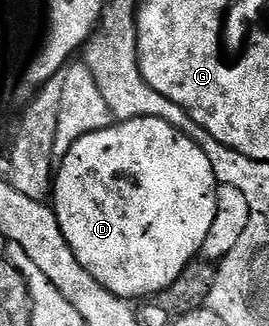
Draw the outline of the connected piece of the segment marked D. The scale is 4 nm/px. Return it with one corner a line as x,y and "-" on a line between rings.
133,118
127,122
115,121
113,125
103,130
92,131
72,144
71,150
64,156
62,162
57,163
56,173
52,179
52,209
58,218
60,232
64,232
64,240
68,240
76,260
80,260
82,267
117,298
135,300
134,298
142,298
145,294
156,296
161,290
166,290
178,279
182,269
195,261
196,255
201,251
204,236
208,236
208,228
212,228
216,204
215,189
216,179
208,156
204,156
201,148
192,140
188,140
184,132
172,128
172,124
164,124
164,120

